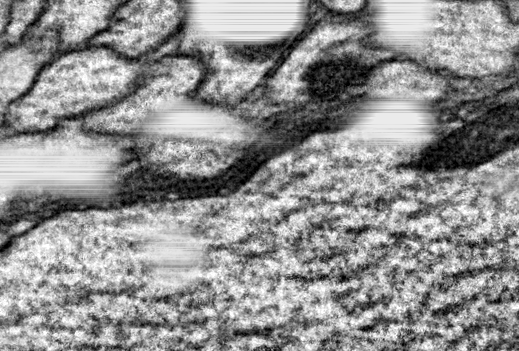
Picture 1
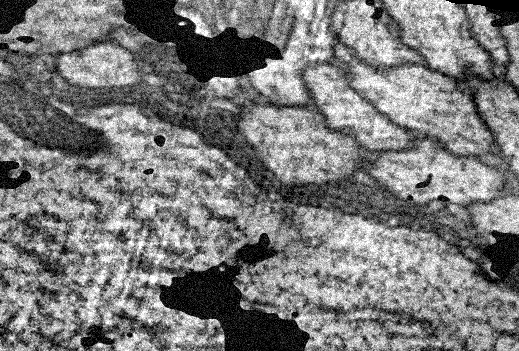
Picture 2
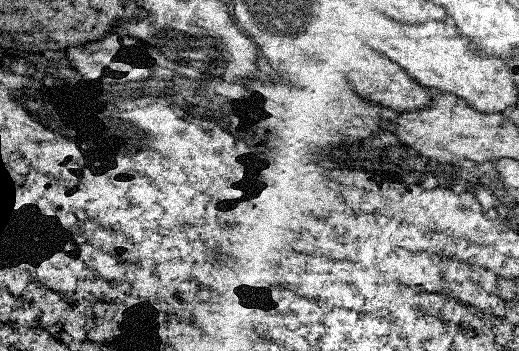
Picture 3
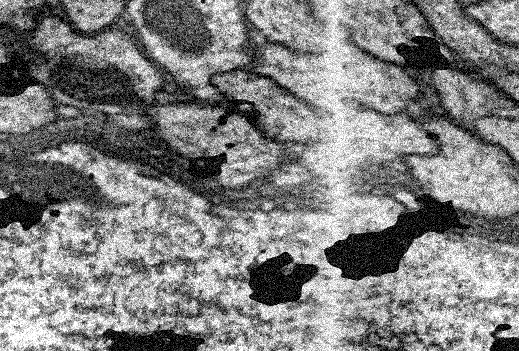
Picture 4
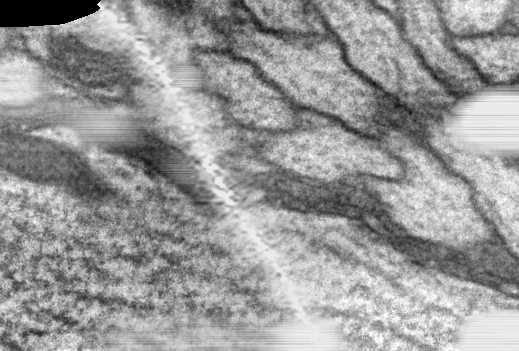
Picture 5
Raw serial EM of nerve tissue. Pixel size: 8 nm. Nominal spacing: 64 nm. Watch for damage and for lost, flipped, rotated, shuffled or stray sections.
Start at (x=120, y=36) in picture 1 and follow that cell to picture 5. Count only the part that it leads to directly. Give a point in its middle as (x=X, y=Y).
(x=279, y=4)

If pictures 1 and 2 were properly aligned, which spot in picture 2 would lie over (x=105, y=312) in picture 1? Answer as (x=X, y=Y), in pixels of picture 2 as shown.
(x=380, y=329)

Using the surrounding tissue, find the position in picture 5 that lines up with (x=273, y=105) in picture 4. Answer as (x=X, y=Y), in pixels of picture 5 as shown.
(x=255, y=92)

